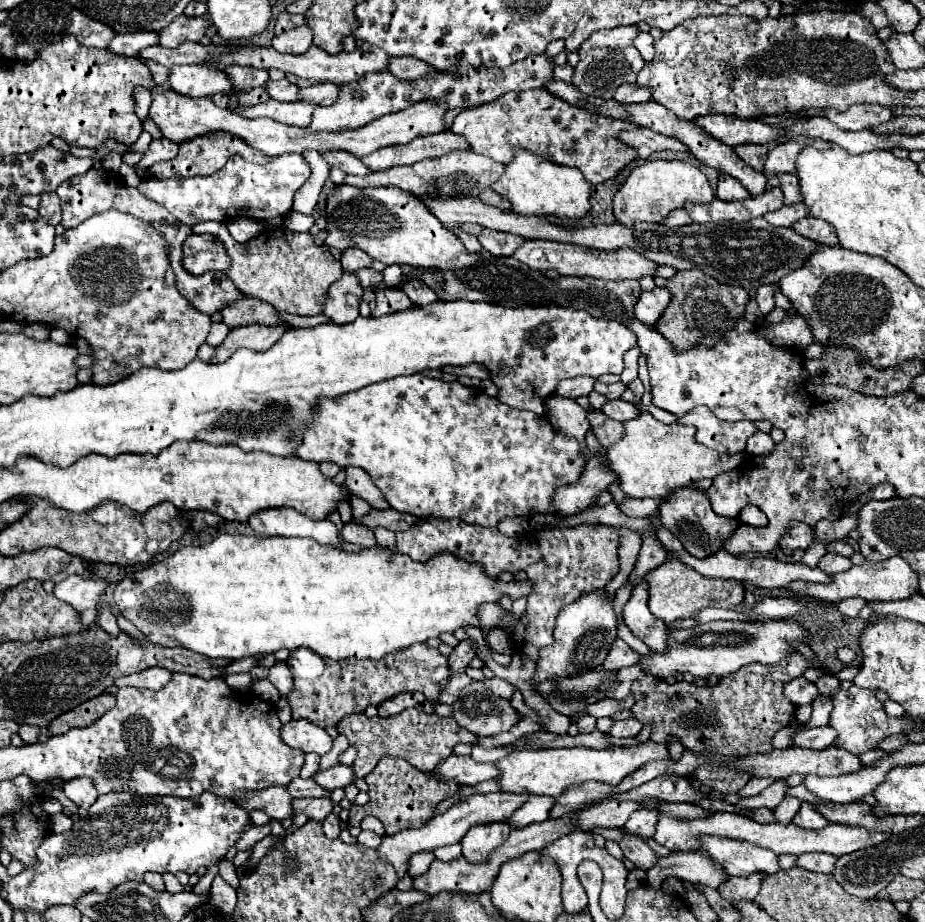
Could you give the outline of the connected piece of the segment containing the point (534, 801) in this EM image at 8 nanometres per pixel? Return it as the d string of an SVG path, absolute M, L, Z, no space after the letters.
M531 796L517 812L513 812L513 816L509 818L509 820L513 820L513 824L509 824L509 826L515 830L515 828L529 826L529 824L533 824L533 822L543 822L543 820L547 820L553 802L555 802L555 798Z

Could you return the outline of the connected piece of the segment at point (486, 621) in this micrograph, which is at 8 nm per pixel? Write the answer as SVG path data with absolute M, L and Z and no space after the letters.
M483 604L479 608L479 620L481 620L481 626L483 628L491 628L491 626L497 626L505 616L509 616L511 612L503 610L499 604Z

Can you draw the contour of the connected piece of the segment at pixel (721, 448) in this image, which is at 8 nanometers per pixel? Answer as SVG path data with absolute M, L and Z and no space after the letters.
M697 406L693 412L679 418L677 422L693 424L697 428L695 440L705 444L707 448L717 450L719 454L743 452L747 438L757 432L753 422L723 422L715 418L715 414L705 406Z

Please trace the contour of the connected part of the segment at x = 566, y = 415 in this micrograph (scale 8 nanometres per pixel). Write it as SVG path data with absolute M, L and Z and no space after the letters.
M549 396L545 400L545 408L551 426L555 430L565 432L567 436L577 438L583 450L583 458L587 458L587 448L585 448L585 432L589 430L587 410L583 410L575 400L561 398L561 396Z

